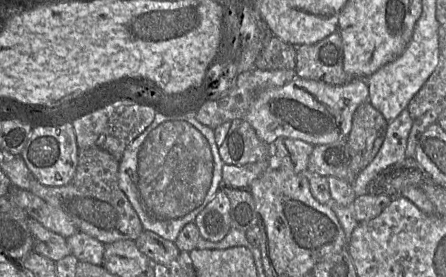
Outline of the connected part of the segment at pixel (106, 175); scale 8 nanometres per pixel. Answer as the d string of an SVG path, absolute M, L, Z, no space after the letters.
M81 148L75 175L67 185L45 186L32 178L29 191L62 210L79 232L86 233L103 244L136 240L144 229L127 196L119 187L118 175L119 160L112 154L100 148Z

